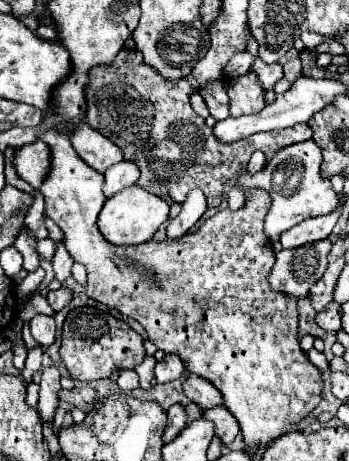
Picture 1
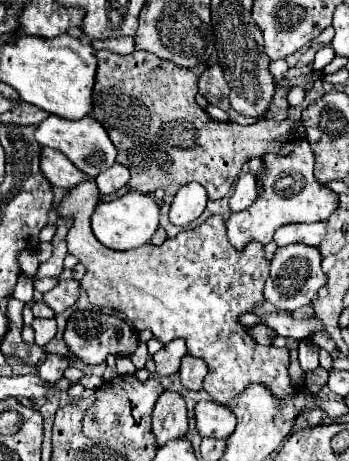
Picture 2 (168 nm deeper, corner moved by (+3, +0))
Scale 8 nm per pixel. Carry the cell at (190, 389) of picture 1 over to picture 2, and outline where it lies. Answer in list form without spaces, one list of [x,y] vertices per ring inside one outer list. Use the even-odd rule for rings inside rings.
[[[186,354],[182,358],[180,378],[182,378],[184,388],[188,388],[188,390],[200,390],[206,374],[208,374],[208,364],[202,358],[194,358],[190,354]]]

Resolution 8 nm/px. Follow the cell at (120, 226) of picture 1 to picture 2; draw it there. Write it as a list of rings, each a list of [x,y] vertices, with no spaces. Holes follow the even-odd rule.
[[[128,192],[112,202],[102,202],[92,214],[94,236],[112,250],[132,250],[142,244],[148,244],[152,234],[158,228],[158,204],[152,196],[140,192]]]

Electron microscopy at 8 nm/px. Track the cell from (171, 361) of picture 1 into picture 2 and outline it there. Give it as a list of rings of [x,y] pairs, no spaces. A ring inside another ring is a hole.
[[[182,338],[172,340],[170,344],[166,344],[162,350],[158,350],[154,354],[154,362],[156,362],[156,374],[158,376],[168,376],[178,372],[180,368],[180,360],[186,354],[186,344]]]

